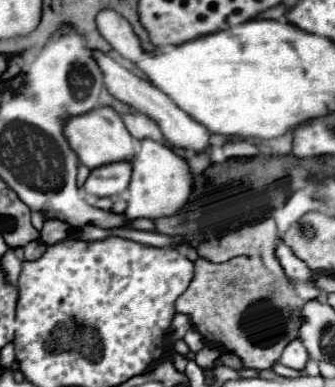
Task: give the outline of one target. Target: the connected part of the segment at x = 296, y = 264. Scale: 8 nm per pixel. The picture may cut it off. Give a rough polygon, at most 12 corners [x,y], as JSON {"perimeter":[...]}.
{"perimeter":[[278,244],[276,256],[294,282],[314,284],[314,272],[292,248]]}

